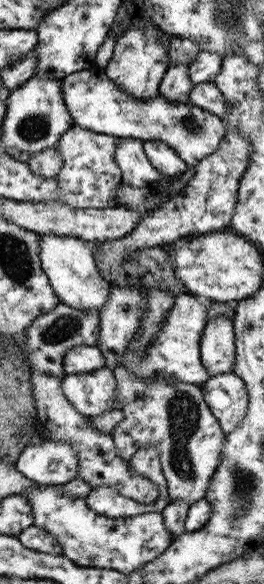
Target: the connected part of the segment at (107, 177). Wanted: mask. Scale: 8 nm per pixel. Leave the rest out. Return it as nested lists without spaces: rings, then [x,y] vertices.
[[[75,124],[59,139],[56,147],[62,158],[62,167],[56,176],[61,192],[60,202],[73,209],[109,209],[118,205],[117,189],[122,184],[122,172],[115,158],[116,141],[118,137],[107,134],[97,134]]]

